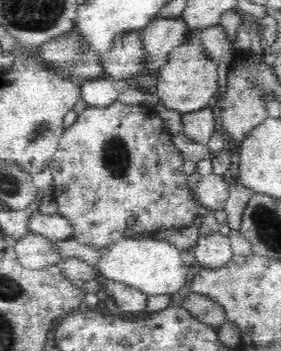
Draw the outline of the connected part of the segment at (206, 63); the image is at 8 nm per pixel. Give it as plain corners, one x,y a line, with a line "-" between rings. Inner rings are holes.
187,29
181,40
168,53
167,63
157,78
156,97
166,107
188,112
209,104
218,89
218,63
206,51
201,29

